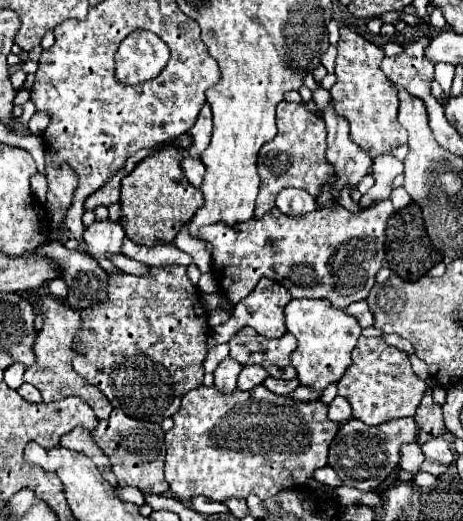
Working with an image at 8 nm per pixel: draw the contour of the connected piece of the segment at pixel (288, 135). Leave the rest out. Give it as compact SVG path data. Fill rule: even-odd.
M282 101L276 107L278 135L268 141L258 153L258 173L260 173L260 195L256 199L254 217L260 219L266 211L274 207L276 195L284 187L306 189L312 197L318 195L318 187L332 177L332 167L326 161L326 127L320 117L306 109L304 103Z

